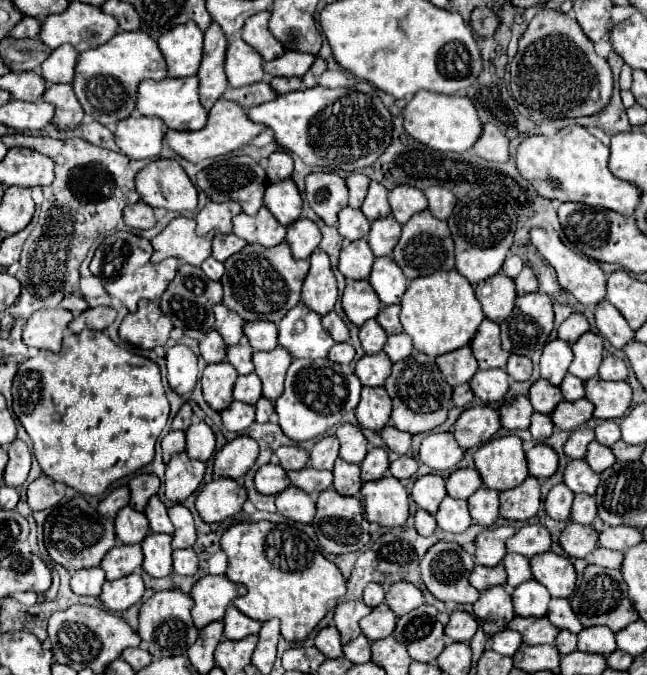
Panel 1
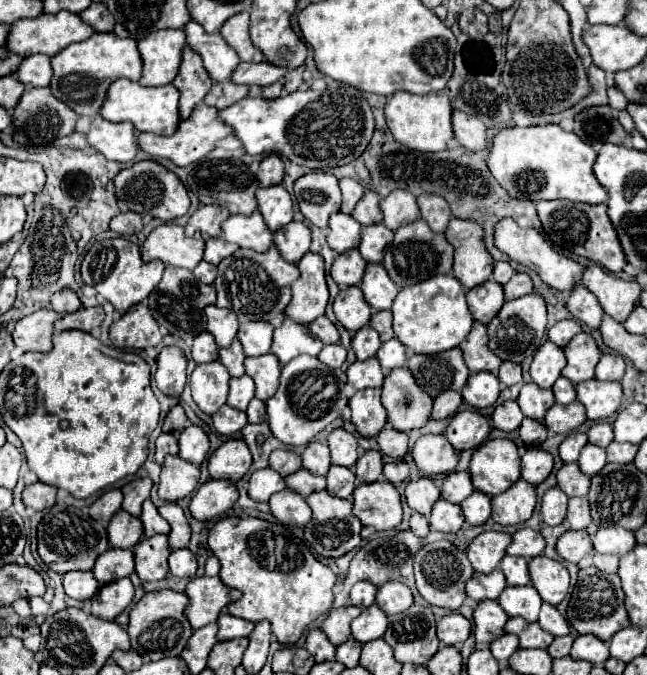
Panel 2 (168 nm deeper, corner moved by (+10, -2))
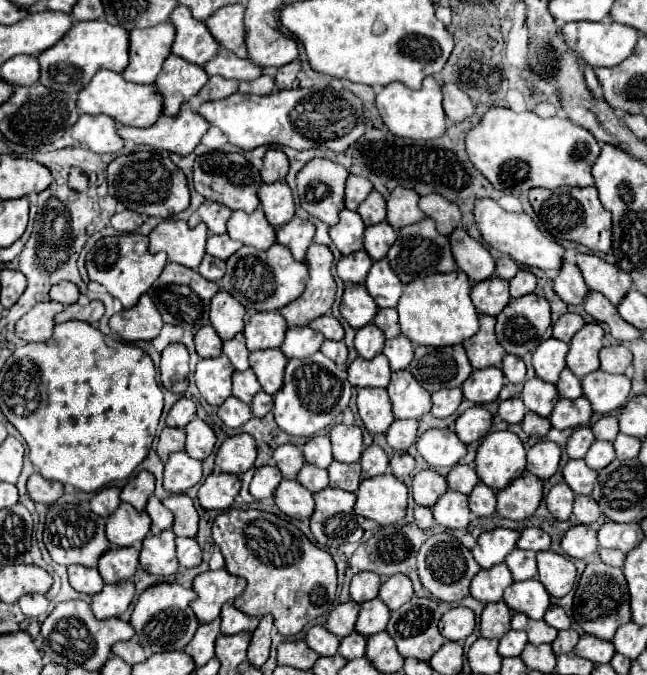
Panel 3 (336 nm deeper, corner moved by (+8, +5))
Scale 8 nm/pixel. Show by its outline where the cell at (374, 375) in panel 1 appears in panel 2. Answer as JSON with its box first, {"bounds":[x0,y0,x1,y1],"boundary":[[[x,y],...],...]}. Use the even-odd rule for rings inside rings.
{"bounds":[346,357,384,389],"boundary":[[[376,357],[366,359],[366,361],[356,361],[348,367],[346,371],[348,383],[354,389],[366,389],[366,387],[382,387],[384,373]]]}

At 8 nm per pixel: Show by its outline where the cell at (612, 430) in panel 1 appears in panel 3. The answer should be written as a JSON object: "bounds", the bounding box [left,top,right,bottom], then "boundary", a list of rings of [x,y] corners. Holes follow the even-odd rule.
{"bounds":[592,416,618,442],"boundary":[[[602,416],[594,426],[592,426],[592,432],[598,440],[610,440],[614,442],[616,436],[618,436],[618,418],[616,416]]]}

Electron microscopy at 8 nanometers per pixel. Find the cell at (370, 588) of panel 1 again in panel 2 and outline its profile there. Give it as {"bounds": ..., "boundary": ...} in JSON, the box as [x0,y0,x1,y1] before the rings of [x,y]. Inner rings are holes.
{"bounds":[350,581,376,609],"boundary":[[[360,581],[360,583],[356,583],[356,585],[352,587],[352,591],[350,591],[350,603],[352,603],[354,607],[360,607],[360,609],[370,607],[370,605],[374,603],[374,599],[376,599],[376,587],[374,587],[372,583]]]}

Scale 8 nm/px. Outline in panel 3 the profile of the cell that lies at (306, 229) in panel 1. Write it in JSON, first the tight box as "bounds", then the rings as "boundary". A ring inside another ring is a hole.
{"bounds":[276,216,314,262],"boundary":[[[294,216],[286,226],[280,226],[276,230],[276,236],[278,236],[278,244],[290,248],[292,256],[302,262],[314,238],[314,224],[310,220],[302,220]]]}

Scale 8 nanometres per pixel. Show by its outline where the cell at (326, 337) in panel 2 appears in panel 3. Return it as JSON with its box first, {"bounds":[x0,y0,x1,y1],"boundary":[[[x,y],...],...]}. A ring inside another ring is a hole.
{"bounds":[310,316,344,340],"boundary":[[[320,316],[310,322],[310,328],[316,332],[322,332],[324,338],[328,338],[328,340],[342,340],[344,338],[342,324],[334,316]]]}

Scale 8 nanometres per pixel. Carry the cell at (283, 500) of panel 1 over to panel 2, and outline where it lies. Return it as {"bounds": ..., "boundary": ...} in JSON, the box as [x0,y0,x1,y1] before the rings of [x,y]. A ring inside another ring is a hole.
{"bounds":[270,489,312,527],"boundary":[[[290,489],[278,491],[270,501],[270,511],[272,515],[288,527],[306,527],[312,519],[312,511],[306,505],[306,499]]]}

